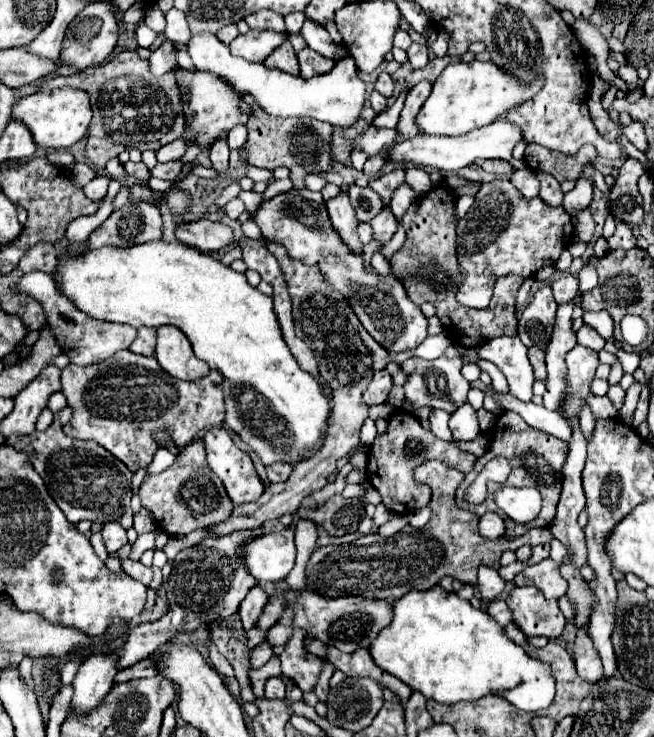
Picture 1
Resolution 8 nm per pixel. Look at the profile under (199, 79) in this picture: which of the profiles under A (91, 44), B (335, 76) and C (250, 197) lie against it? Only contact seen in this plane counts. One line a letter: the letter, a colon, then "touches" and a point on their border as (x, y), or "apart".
A: apart
B: touches (221, 79)
C: apart

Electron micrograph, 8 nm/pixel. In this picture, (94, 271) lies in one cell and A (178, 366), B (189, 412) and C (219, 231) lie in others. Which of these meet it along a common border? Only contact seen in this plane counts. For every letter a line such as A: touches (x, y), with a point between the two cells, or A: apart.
A: touches (189, 341)
B: touches (222, 392)
C: touches (194, 247)

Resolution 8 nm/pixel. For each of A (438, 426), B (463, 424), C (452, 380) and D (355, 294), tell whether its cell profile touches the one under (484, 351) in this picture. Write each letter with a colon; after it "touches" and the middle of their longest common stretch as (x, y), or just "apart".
A: apart
B: apart
C: apart
D: apart

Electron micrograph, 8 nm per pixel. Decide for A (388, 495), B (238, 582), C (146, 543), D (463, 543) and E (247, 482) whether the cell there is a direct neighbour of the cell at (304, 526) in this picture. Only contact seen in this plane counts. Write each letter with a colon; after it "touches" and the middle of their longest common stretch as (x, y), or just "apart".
A: apart
B: apart
C: apart
D: touches (307, 563)
E: apart

